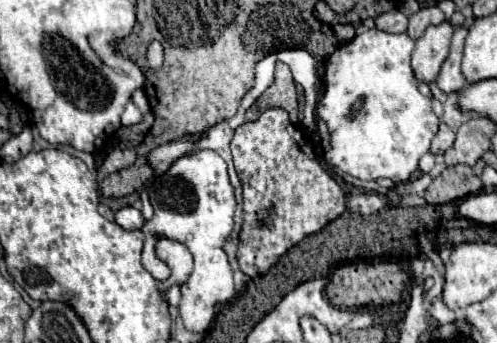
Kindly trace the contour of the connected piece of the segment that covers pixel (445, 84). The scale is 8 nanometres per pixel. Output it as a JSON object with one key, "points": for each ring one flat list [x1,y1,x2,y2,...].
{"points":[[455,27,453,41,451,41,451,53,447,61,441,67,441,73,437,77,437,87,445,93,455,93,465,87,465,75,461,71,461,59,463,59,463,43,465,43,467,29,465,27]]}

